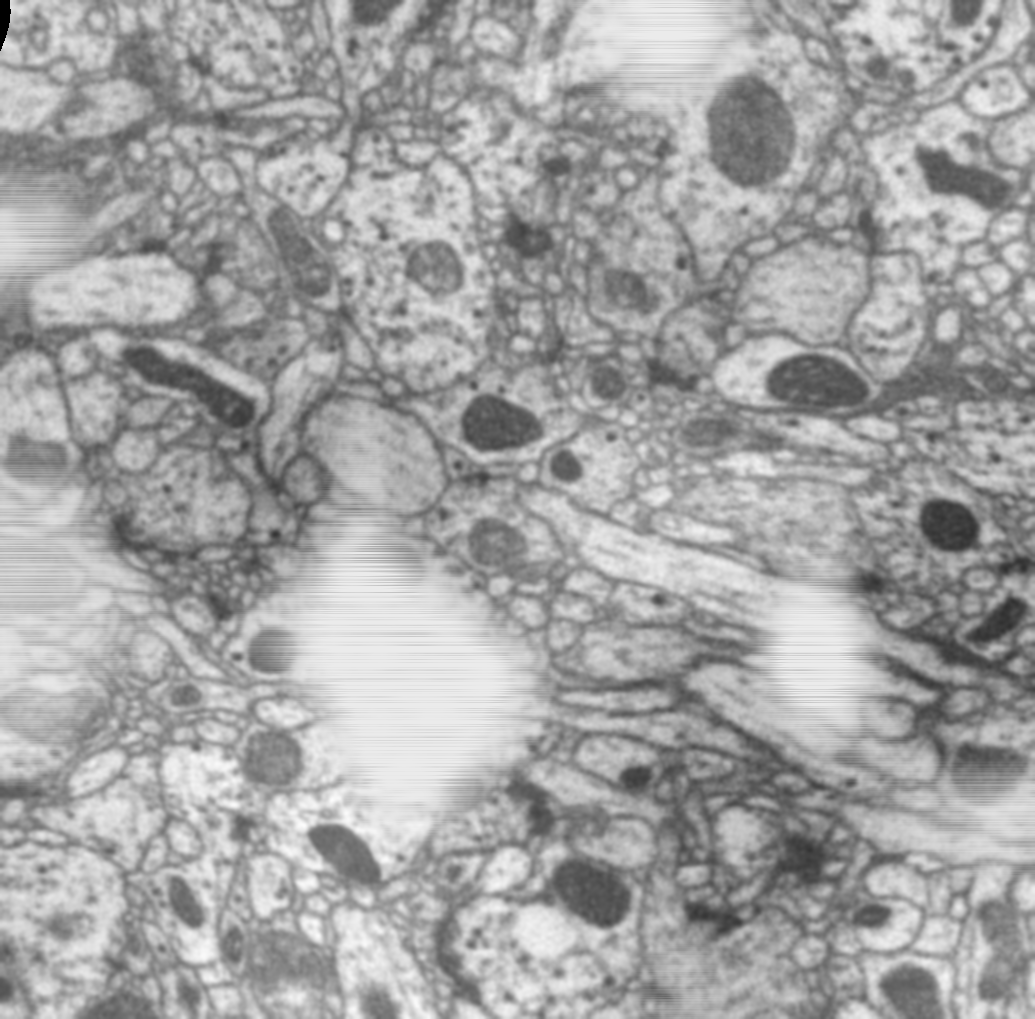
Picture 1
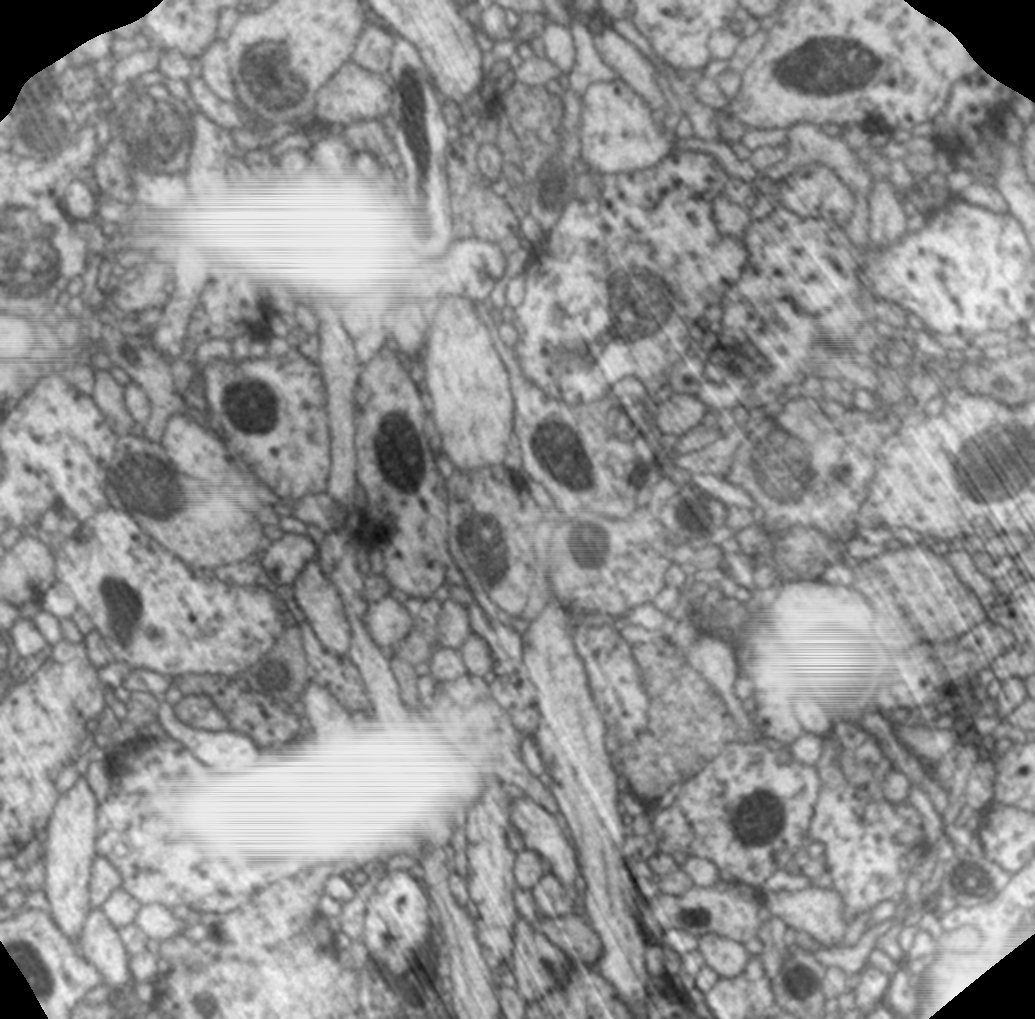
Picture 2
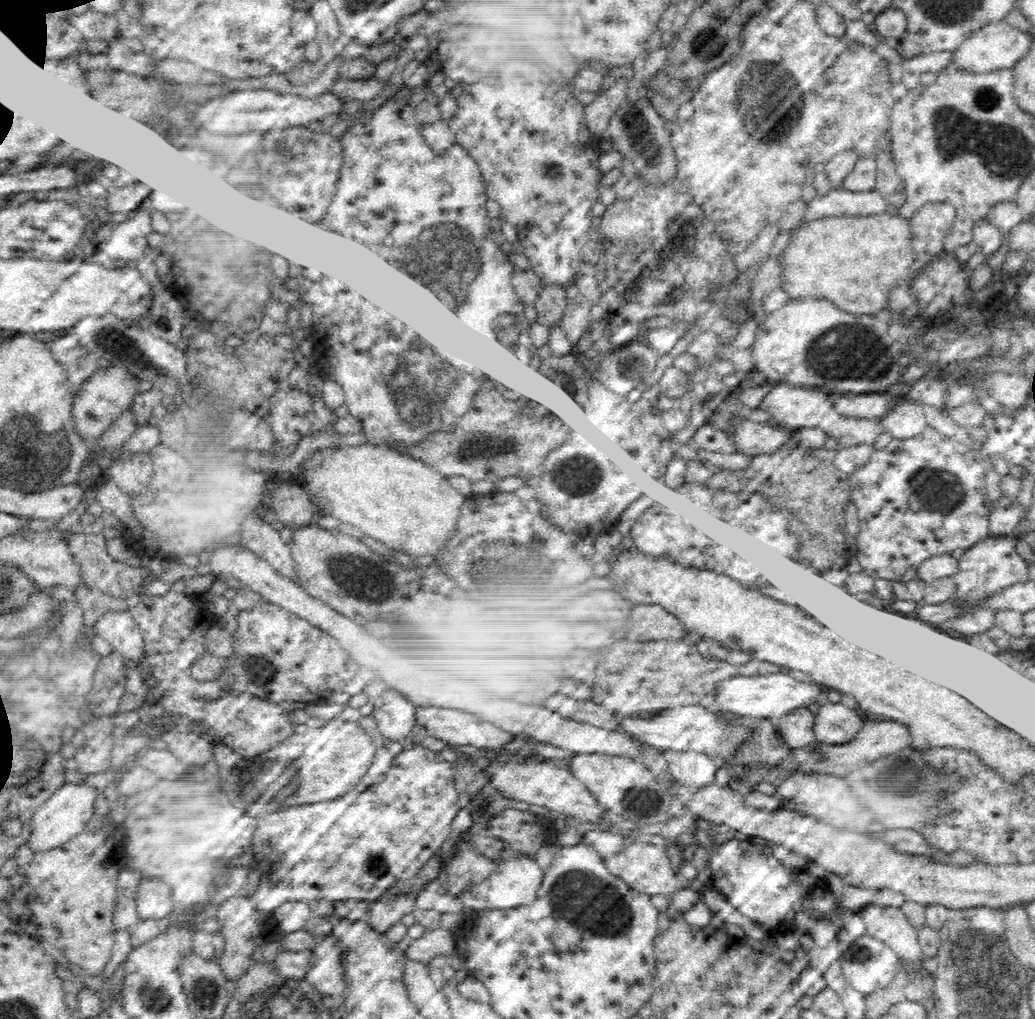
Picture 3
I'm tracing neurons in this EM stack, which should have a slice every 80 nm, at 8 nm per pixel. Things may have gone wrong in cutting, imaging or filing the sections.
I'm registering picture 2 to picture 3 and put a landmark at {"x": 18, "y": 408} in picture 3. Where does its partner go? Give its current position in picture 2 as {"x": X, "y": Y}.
{"x": 299, "y": 38}

